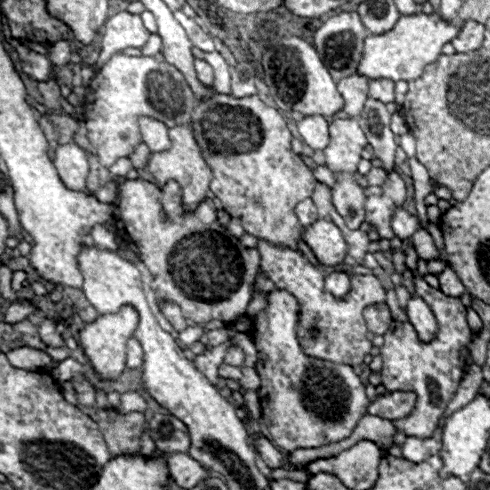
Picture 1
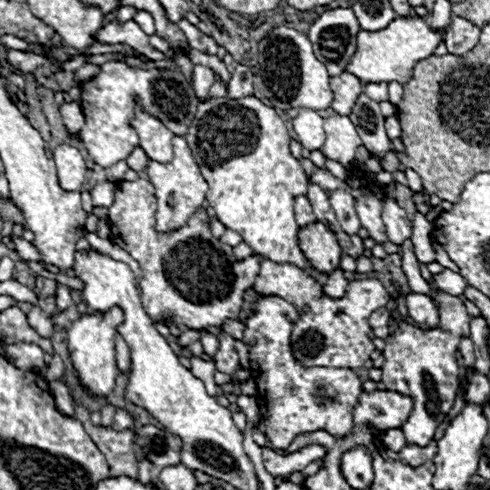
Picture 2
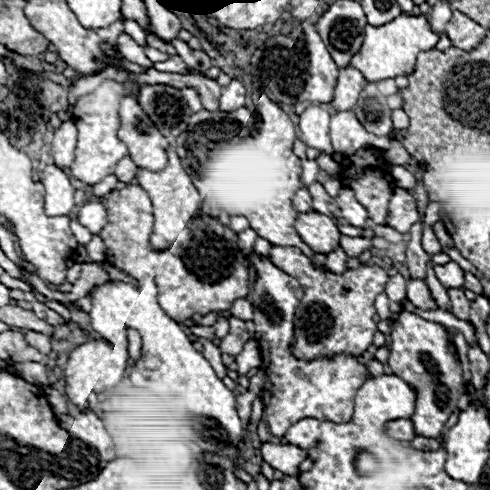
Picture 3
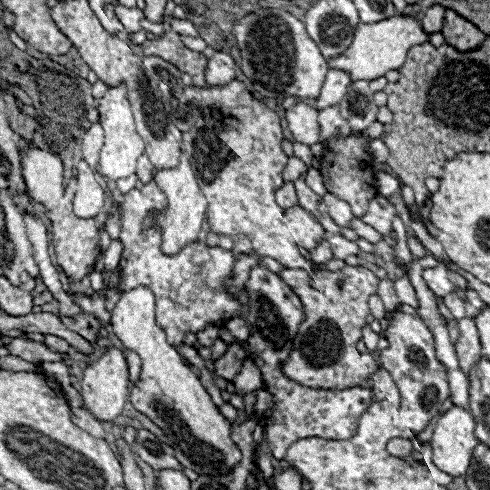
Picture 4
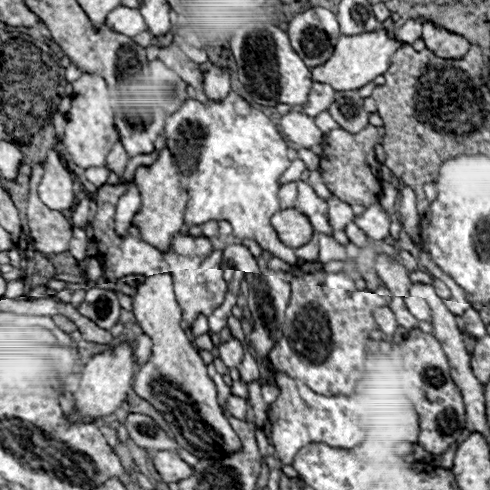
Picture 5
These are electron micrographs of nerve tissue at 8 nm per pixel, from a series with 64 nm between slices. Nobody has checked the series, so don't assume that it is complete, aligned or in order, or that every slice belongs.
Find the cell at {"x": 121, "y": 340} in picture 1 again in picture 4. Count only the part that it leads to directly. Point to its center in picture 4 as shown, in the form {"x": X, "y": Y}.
{"x": 106, "y": 384}

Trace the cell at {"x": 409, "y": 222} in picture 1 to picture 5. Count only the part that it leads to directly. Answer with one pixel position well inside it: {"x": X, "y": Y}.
{"x": 376, "y": 221}

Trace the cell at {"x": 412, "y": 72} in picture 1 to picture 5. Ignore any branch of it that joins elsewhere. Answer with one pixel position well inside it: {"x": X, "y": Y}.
{"x": 357, "y": 60}

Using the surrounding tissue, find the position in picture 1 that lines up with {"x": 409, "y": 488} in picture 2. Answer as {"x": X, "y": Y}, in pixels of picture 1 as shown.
{"x": 412, "y": 484}

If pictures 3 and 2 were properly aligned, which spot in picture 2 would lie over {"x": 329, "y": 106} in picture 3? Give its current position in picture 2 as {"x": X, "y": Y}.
{"x": 320, "y": 111}

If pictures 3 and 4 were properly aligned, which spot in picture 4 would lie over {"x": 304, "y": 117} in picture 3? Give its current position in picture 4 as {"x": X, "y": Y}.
{"x": 293, "y": 113}

